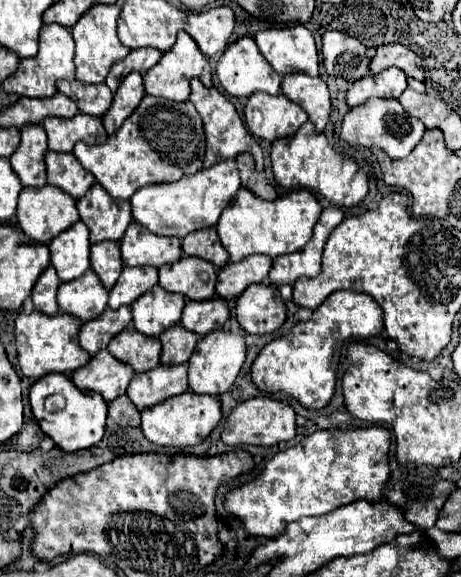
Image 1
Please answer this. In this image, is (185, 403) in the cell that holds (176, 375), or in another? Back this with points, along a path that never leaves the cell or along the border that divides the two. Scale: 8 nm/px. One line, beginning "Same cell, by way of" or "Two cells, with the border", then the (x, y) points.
Two cells, with the border (141, 411), (144, 411), (144, 408), (154, 406), (154, 404), (162, 403), (164, 400), (172, 399), (172, 396), (183, 394), (189, 389)

